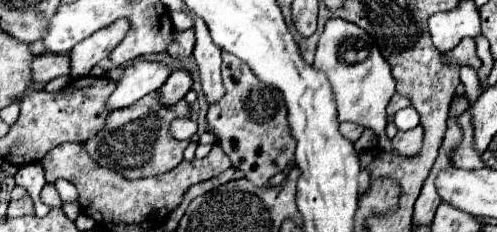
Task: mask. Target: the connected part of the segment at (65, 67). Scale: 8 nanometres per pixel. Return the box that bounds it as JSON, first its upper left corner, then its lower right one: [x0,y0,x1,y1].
[32,54,70,82]

